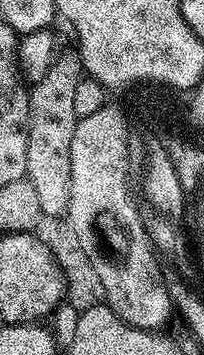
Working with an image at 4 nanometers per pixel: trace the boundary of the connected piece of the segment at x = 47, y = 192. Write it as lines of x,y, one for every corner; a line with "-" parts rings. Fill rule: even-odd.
76,54
67,57
60,56
37,82
37,86
32,86
29,104
29,138
27,139
27,167
25,168
25,177
31,183
31,187
35,187
35,192
39,194
39,207
43,207
46,217
61,219
69,212
69,204
71,203
71,139
75,135
75,127
79,120
79,112
77,113
77,88
81,85
81,77
83,78
83,66
80,56

